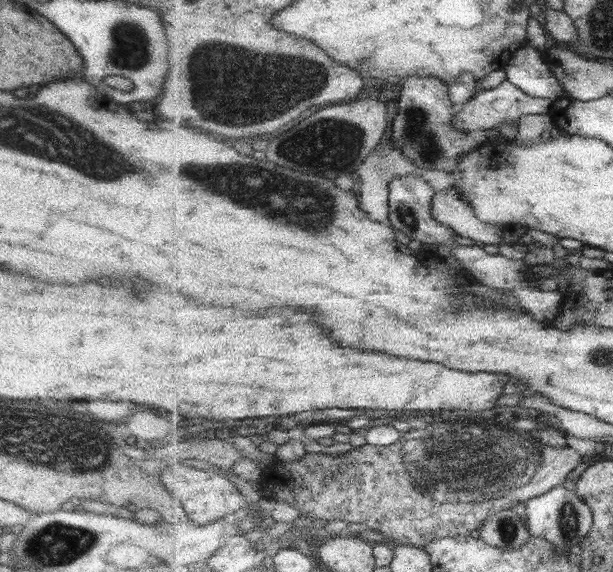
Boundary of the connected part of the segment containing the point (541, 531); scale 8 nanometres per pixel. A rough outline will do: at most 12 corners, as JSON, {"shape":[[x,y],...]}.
{"shape":[[557,485],[527,503],[532,536],[578,554],[594,512]]}

